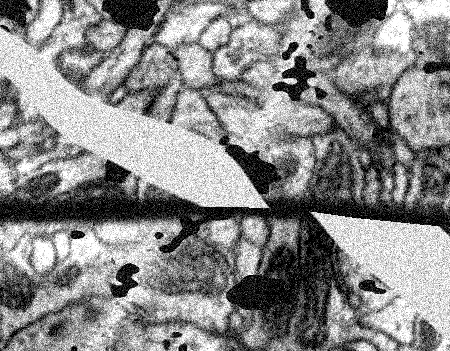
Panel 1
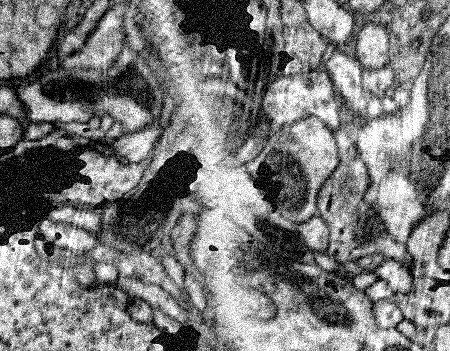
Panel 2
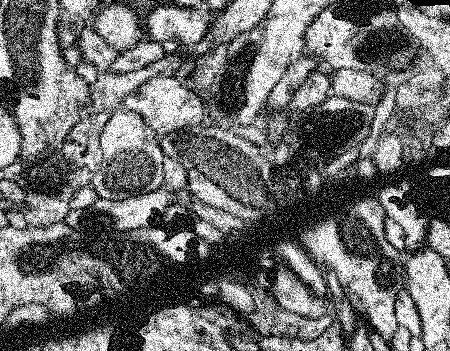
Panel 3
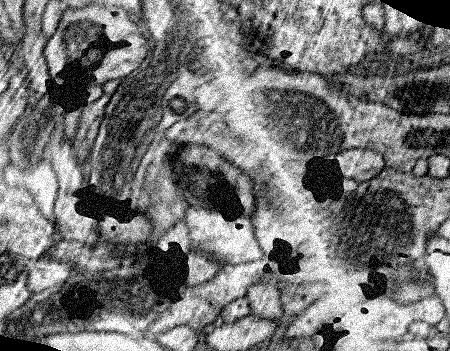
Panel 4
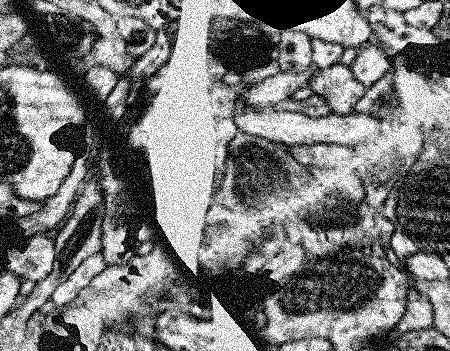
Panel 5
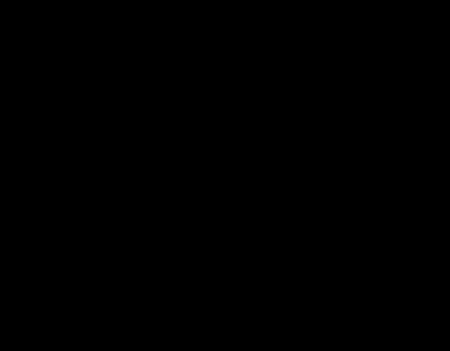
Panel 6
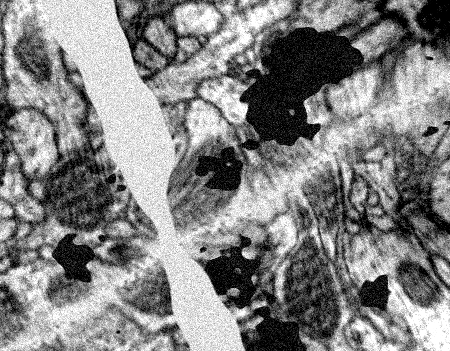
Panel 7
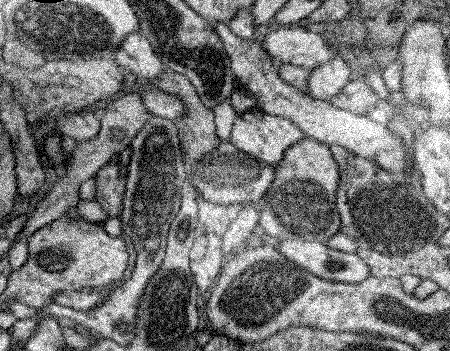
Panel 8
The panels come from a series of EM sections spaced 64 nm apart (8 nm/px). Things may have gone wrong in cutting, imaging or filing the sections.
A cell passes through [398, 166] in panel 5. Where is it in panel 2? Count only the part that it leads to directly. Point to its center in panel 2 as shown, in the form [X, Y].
[292, 166]

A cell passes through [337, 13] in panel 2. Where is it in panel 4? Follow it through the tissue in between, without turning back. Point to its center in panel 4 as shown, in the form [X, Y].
[244, 334]

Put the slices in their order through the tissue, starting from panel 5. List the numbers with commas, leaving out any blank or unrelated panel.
5, 1, 4, 8, 7, 3, 2

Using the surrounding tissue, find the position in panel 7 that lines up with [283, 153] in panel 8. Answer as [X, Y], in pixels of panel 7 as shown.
[219, 111]

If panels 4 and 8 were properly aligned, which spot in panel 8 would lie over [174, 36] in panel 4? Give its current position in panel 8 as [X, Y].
[138, 297]

